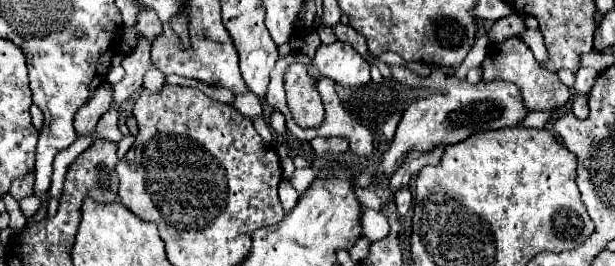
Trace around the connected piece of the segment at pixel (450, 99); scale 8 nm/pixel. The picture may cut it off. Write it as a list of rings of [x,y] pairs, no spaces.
[[[451,78],[451,90],[441,96],[427,96],[421,98],[413,104],[407,106],[403,112],[403,118],[397,126],[395,138],[389,144],[389,150],[383,154],[381,164],[377,166],[375,182],[385,184],[391,174],[401,166],[405,156],[409,152],[429,152],[435,148],[447,148],[451,144],[457,144],[471,134],[479,130],[497,130],[505,126],[517,126],[525,118],[527,110],[521,102],[521,94],[515,84],[509,82],[479,82],[479,84],[469,84],[465,80]]]

